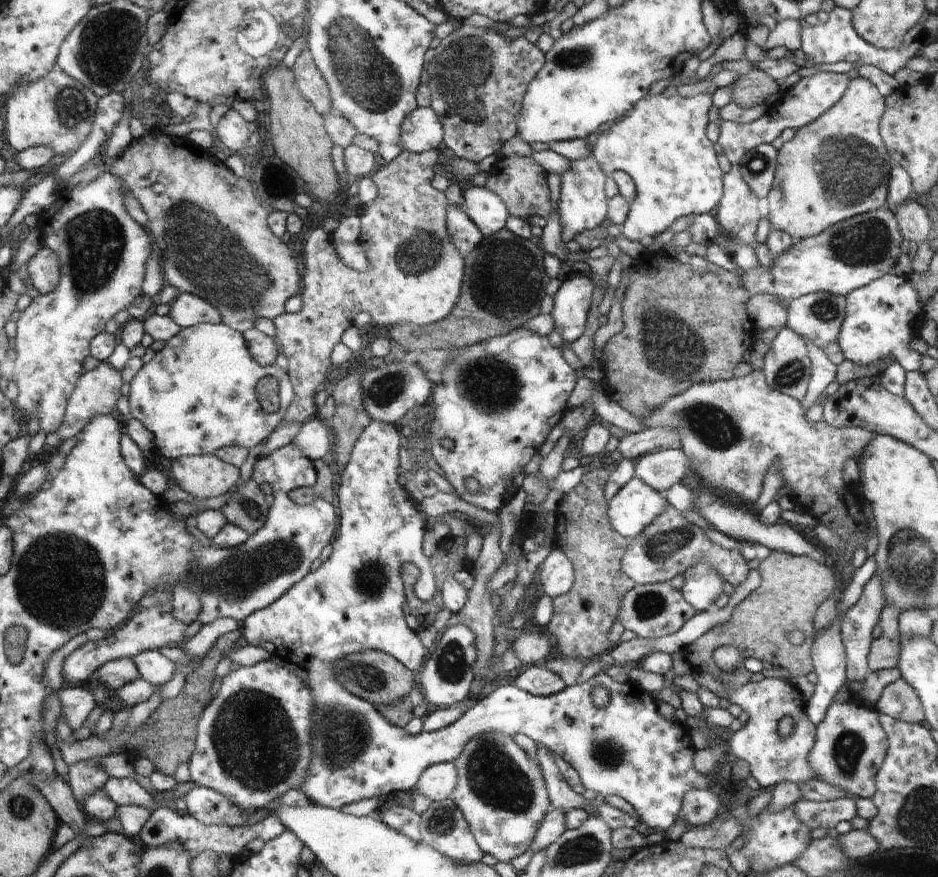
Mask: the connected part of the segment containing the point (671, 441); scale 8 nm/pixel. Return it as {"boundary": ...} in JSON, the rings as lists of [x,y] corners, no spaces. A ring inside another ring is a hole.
{"boundary":[[[648,427],[620,439],[618,452],[632,461],[658,449],[680,449],[681,439],[672,427]]]}

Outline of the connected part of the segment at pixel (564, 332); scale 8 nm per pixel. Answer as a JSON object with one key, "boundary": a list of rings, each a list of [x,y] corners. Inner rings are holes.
{"boundary":[[[579,274],[568,278],[554,294],[551,314],[562,341],[573,343],[584,334],[594,291],[592,278]]]}

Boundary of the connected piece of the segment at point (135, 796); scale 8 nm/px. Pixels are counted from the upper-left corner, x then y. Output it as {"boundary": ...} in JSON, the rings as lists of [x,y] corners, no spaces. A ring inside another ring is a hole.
{"boundary":[[[109,778],[104,783],[106,791],[110,798],[120,805],[141,805],[144,807],[151,807],[153,811],[160,809],[156,805],[156,800],[152,798],[152,794],[134,780],[134,778]]]}

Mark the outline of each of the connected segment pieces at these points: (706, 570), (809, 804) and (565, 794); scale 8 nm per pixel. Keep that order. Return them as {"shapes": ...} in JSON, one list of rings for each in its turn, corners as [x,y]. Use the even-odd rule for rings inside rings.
{"shapes":[[[[710,563],[695,565],[684,577],[686,582],[681,592],[696,613],[707,611],[720,594],[724,593],[722,583],[726,580]]],[[[852,797],[834,801],[815,802],[802,799],[792,805],[800,819],[812,829],[833,829],[841,821],[851,821],[857,816],[856,800]]],[[[537,744],[537,755],[538,762],[540,762],[540,767],[542,768],[542,772],[544,778],[547,780],[547,790],[548,795],[551,796],[551,804],[553,809],[561,809],[562,811],[566,811],[568,809],[579,809],[580,805],[584,803],[592,804],[593,802],[586,802],[582,795],[578,795],[576,792],[572,791],[572,788],[568,786],[568,784],[561,778],[558,766],[554,761],[552,752],[548,751],[543,745]]]]}

